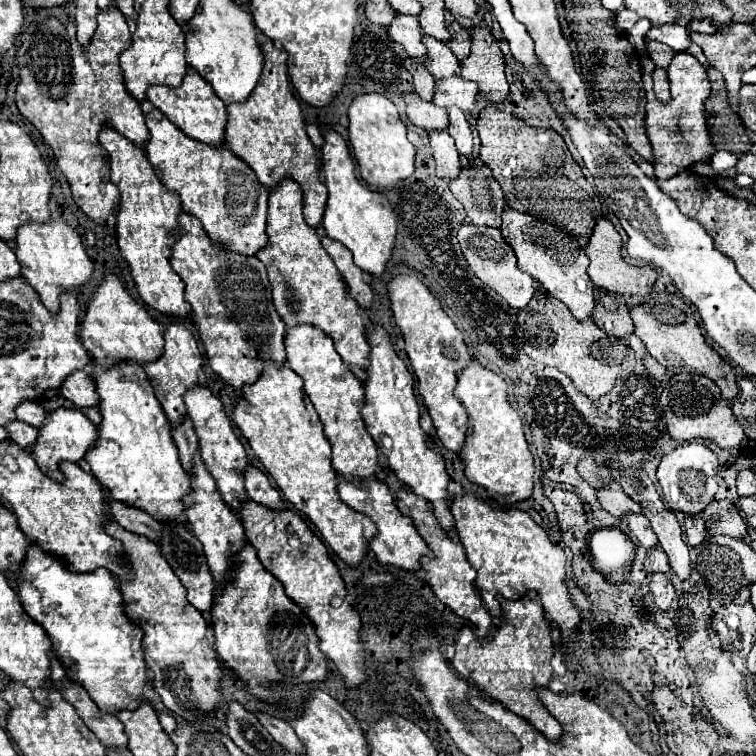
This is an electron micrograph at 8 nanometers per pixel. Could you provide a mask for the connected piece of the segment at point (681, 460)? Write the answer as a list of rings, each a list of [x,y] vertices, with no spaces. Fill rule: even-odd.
[[[685,444],[661,458],[657,468],[657,480],[663,490],[663,500],[671,510],[697,516],[701,514],[715,498],[717,492],[717,456],[703,444]]]

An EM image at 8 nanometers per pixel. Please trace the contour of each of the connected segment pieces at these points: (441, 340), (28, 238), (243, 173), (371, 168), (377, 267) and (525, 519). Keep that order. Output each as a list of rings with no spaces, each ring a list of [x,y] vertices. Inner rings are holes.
[[[399,274],[387,284],[387,294],[391,300],[391,310],[397,326],[405,338],[405,352],[411,360],[413,372],[419,380],[419,394],[433,418],[439,440],[447,450],[459,452],[467,434],[467,412],[455,398],[455,372],[469,362],[471,354],[463,342],[463,334],[457,330],[453,320],[443,312],[441,302],[431,294],[431,290],[415,276]]]
[[[49,218],[49,222],[29,222],[17,228],[15,236],[15,256],[21,264],[21,276],[37,290],[41,302],[57,312],[59,306],[59,288],[75,290],[85,284],[93,272],[93,264],[85,254],[81,236],[75,228],[65,224],[59,218]]]
[[[159,108],[145,114],[145,124],[149,128],[149,140],[145,144],[147,158],[161,172],[161,182],[167,190],[179,192],[181,208],[201,220],[213,242],[221,242],[233,252],[257,254],[267,244],[265,220],[269,190],[257,180],[249,164],[231,154],[227,146],[211,146],[189,138]]]
[[[359,94],[353,98],[349,106],[349,142],[353,146],[353,154],[357,158],[361,176],[365,182],[391,188],[403,178],[409,178],[415,170],[415,148],[407,140],[407,128],[399,118],[397,106],[385,98],[383,94]]]
[[[327,130],[323,134],[321,154],[323,154],[325,186],[329,190],[321,226],[329,238],[339,240],[351,250],[355,264],[361,270],[381,276],[387,260],[391,258],[391,250],[395,244],[395,230],[397,230],[395,212],[389,200],[381,192],[371,192],[367,186],[363,186],[357,180],[347,142],[341,138],[341,134],[337,134],[335,130]]]
[[[473,492],[453,496],[451,514],[455,518],[459,540],[467,552],[467,560],[477,570],[475,582],[489,614],[499,616],[495,594],[503,594],[507,600],[517,600],[533,590],[543,602],[545,618],[557,624],[561,636],[575,638],[581,614],[571,604],[565,588],[565,554],[559,546],[551,544],[545,530],[541,530],[527,512],[517,508],[495,510]]]

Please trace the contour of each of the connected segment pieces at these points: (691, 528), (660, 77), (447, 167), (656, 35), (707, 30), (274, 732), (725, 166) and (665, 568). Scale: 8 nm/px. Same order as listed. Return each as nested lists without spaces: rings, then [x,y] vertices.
[[[685,516],[685,536],[687,536],[689,546],[701,546],[707,536],[705,520],[701,516],[697,516],[697,518]]]
[[[657,68],[653,72],[653,82],[655,82],[655,94],[661,102],[669,100],[669,78],[667,78],[667,68]]]
[[[429,132],[429,140],[437,164],[437,176],[447,182],[457,178],[461,172],[461,162],[453,138],[447,132]]]
[[[659,26],[659,28],[651,28],[647,34],[647,40],[659,40],[667,46],[671,46],[677,52],[683,52],[689,48],[691,40],[685,28],[681,26]]]
[[[697,18],[693,20],[693,26],[689,26],[691,32],[703,32],[703,34],[713,34],[715,26],[709,22],[709,18]]]
[[[257,712],[257,718],[259,718],[259,722],[269,730],[269,734],[281,744],[281,746],[289,746],[293,752],[297,752],[297,754],[303,754],[305,750],[301,748],[301,744],[299,744],[299,740],[295,738],[295,732],[293,732],[293,728],[285,722],[285,720],[281,720],[281,718],[277,718],[277,716],[271,716],[271,714],[265,714],[265,712]]]
[[[719,150],[719,152],[711,158],[709,164],[713,166],[713,170],[717,170],[717,172],[725,172],[725,170],[731,170],[731,168],[737,164],[737,156],[731,154],[731,152]]]
[[[655,548],[655,550],[649,550],[649,556],[645,560],[645,570],[655,574],[655,572],[661,572],[661,574],[669,574],[671,572],[671,566],[667,562],[667,554],[661,550],[661,548]]]

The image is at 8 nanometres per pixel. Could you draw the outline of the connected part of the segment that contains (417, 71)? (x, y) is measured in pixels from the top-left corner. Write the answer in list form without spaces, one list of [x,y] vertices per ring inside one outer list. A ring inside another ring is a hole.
[[[407,58],[405,60],[405,68],[413,74],[413,84],[415,84],[415,92],[431,102],[433,100],[433,94],[435,94],[435,78],[429,74],[429,70],[423,66],[421,60],[415,60],[415,58]]]

